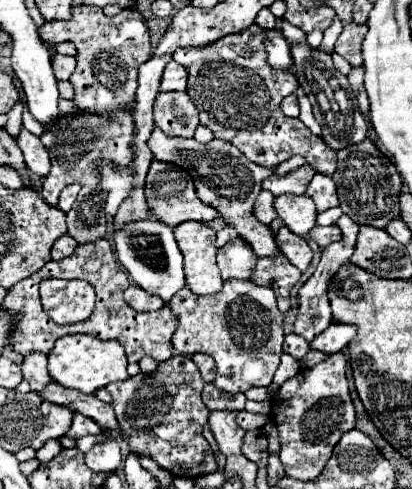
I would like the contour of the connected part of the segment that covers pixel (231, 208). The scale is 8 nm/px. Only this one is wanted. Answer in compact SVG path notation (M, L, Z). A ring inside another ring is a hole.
M154 127L154 131L152 131L152 135L148 139L148 147L154 153L154 159L176 163L178 167L186 169L194 179L196 195L204 203L216 207L220 211L220 215L224 217L224 221L228 225L236 227L238 235L250 243L250 247L256 251L258 257L276 257L280 253L270 227L260 223L254 215L256 195L262 189L260 183L273 174L273 168L254 165L228 141L220 141L220 139L212 139L210 143L198 143L194 139L176 141L176 139L164 135L158 127Z

